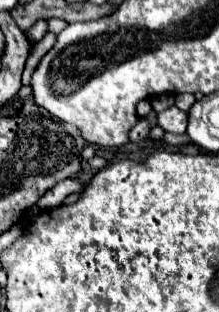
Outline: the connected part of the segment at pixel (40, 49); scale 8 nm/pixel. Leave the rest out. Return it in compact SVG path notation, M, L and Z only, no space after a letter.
M47 32L44 38L33 46L22 74L22 85L30 85L31 76L37 67L37 64L40 62L41 58L52 48L55 42L56 36L52 36L51 32Z

